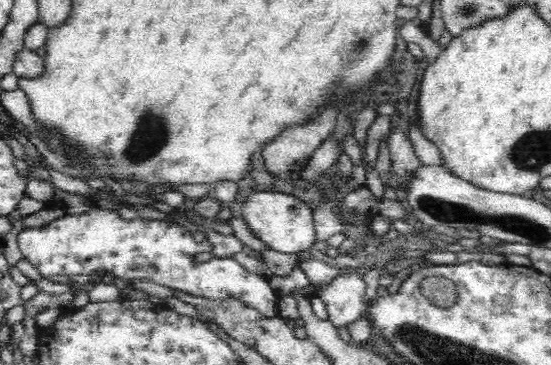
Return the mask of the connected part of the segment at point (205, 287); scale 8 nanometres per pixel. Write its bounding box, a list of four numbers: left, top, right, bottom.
[17,205,278,318]

